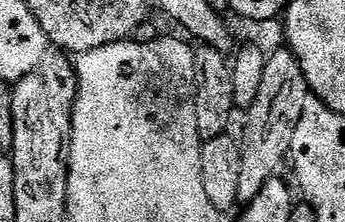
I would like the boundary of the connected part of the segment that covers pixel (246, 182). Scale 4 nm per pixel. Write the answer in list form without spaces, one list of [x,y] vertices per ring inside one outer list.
[[[281,48],[271,53],[264,64],[264,77],[260,83],[260,92],[256,100],[245,111],[246,127],[240,135],[240,186],[239,203],[253,200],[256,192],[264,188],[269,178],[275,177],[287,161],[292,148],[292,136],[296,136],[296,124],[300,124],[300,115],[304,113],[304,100],[311,94],[298,58],[289,49]]]

